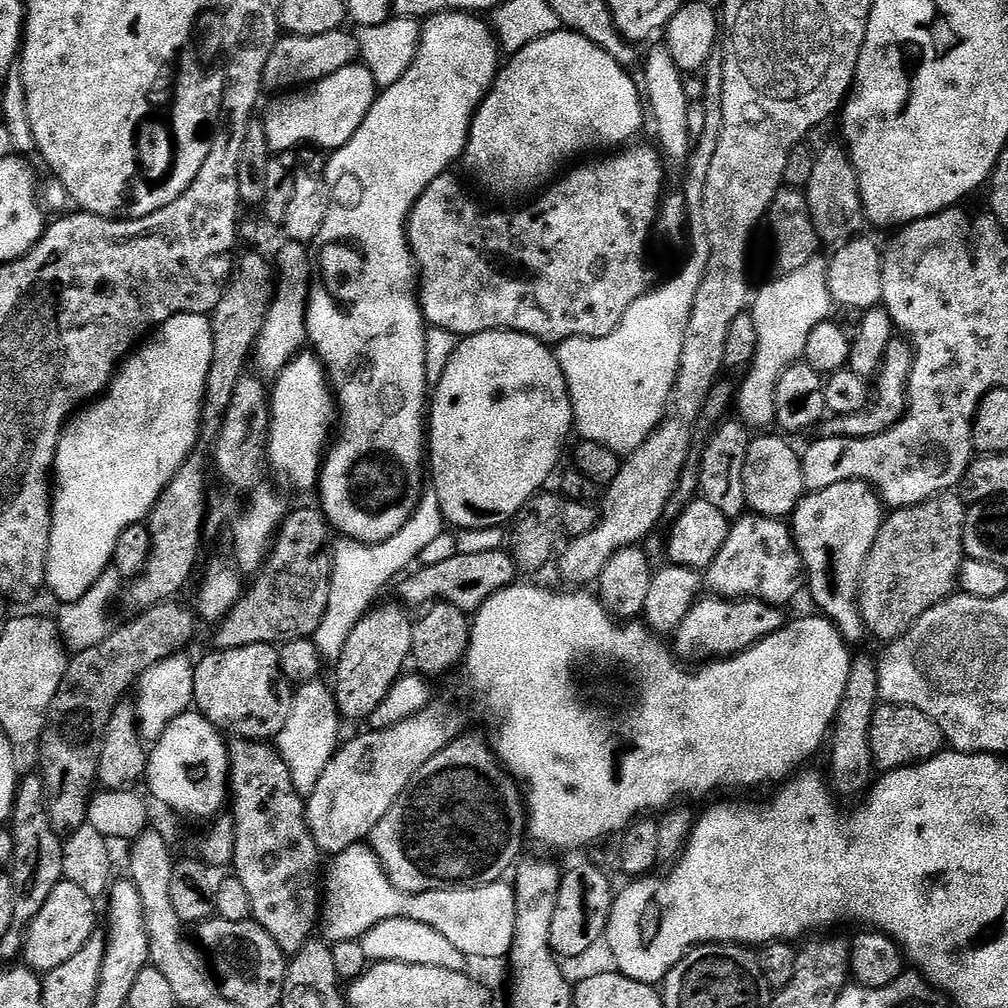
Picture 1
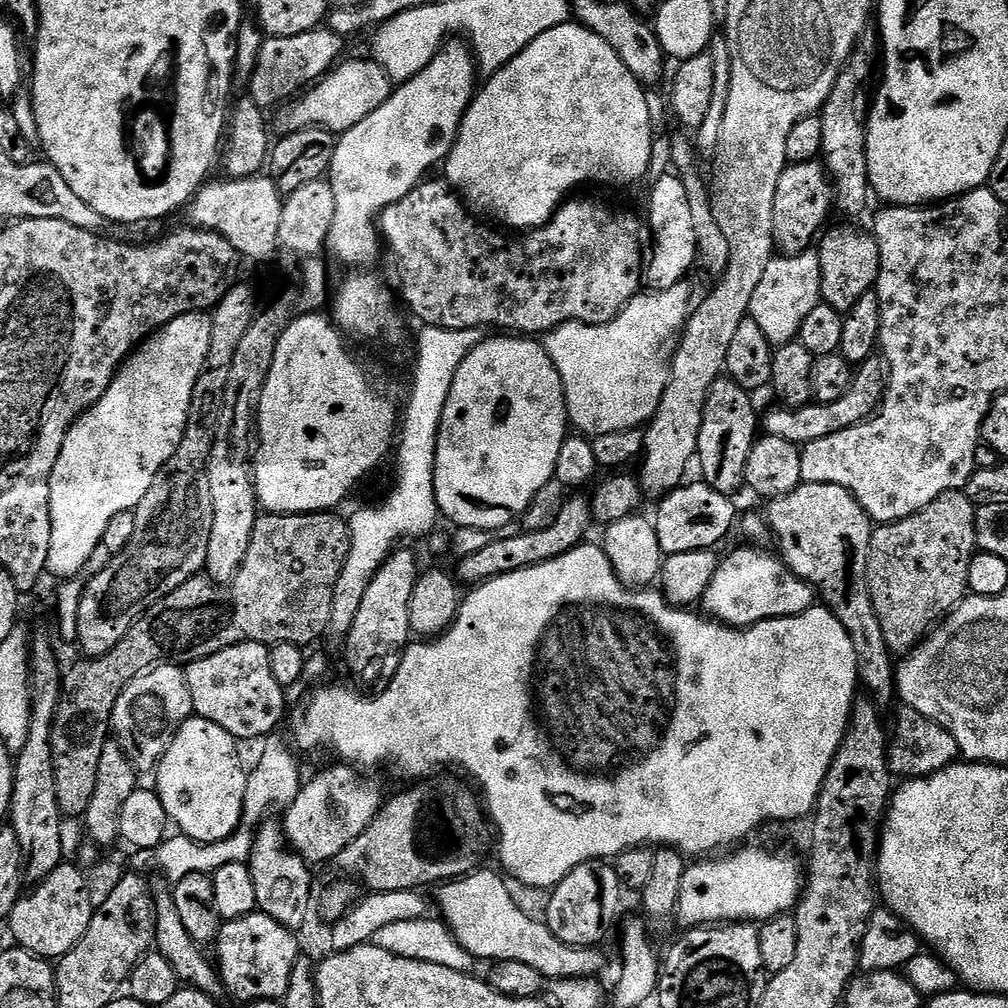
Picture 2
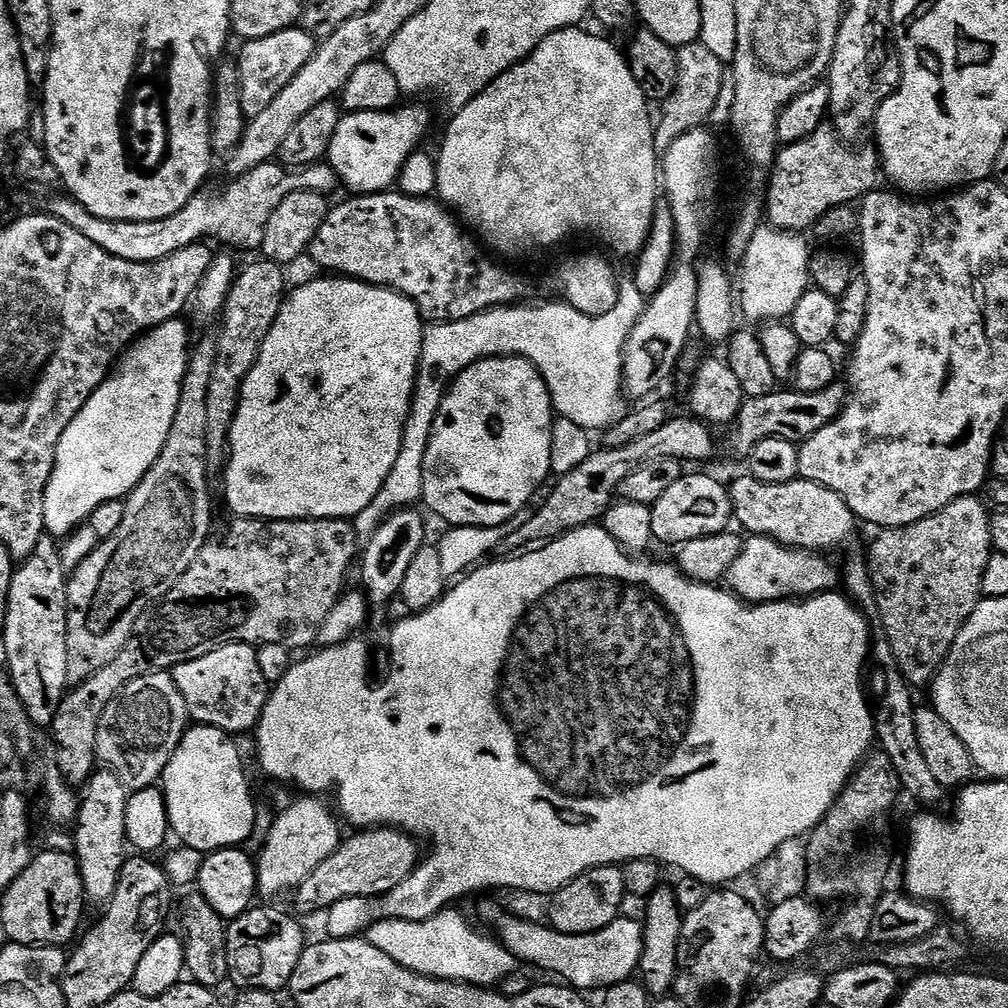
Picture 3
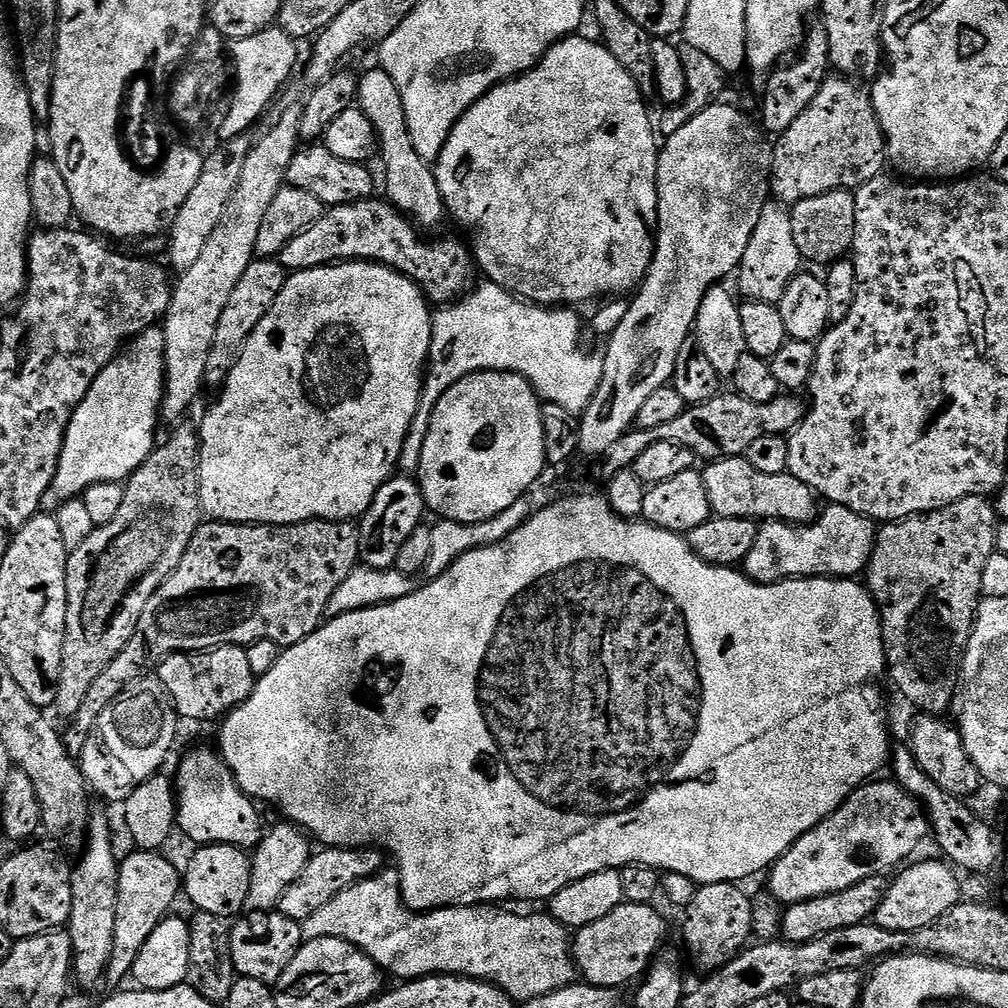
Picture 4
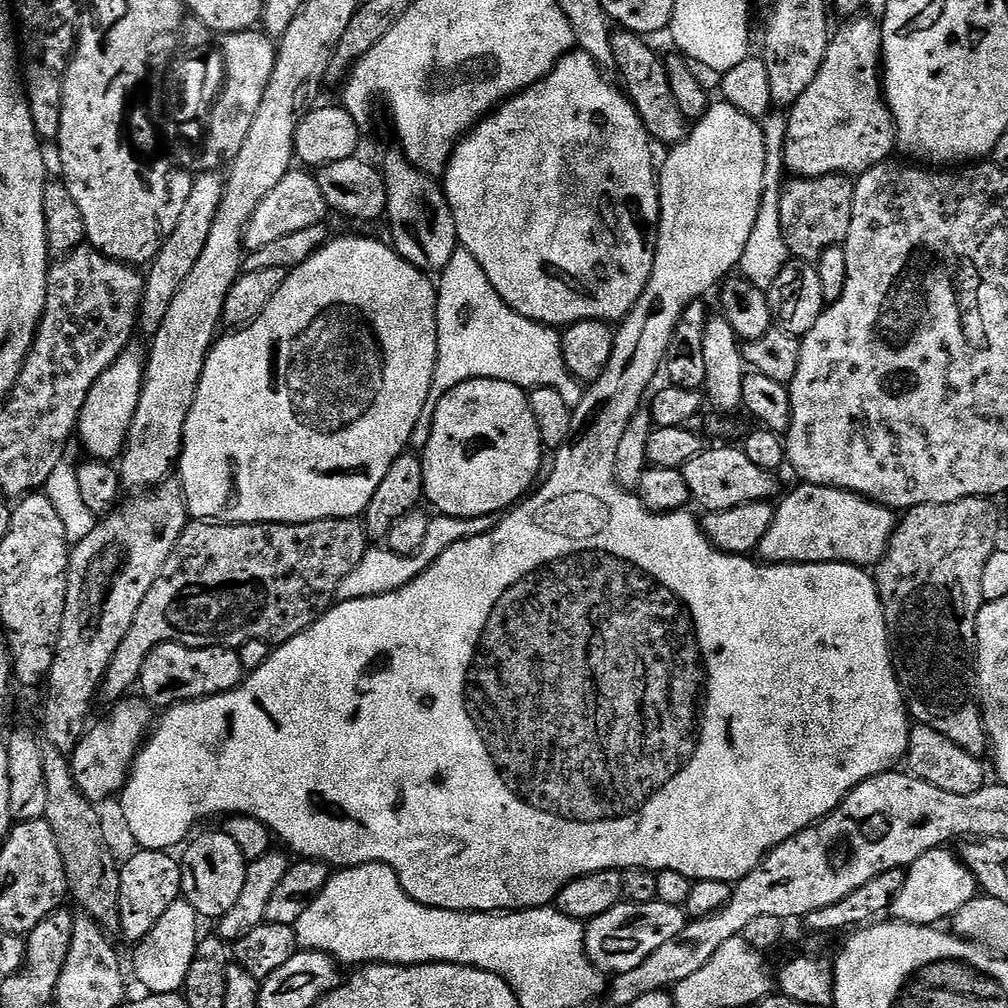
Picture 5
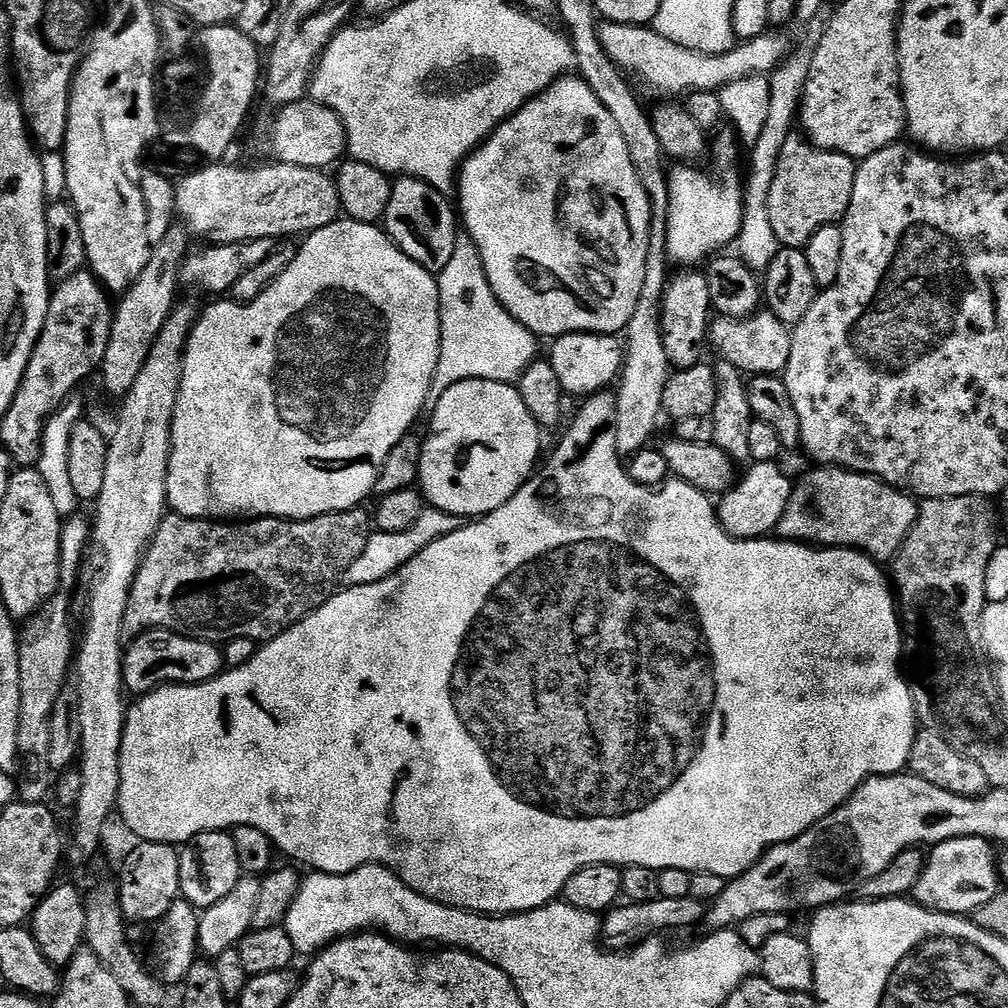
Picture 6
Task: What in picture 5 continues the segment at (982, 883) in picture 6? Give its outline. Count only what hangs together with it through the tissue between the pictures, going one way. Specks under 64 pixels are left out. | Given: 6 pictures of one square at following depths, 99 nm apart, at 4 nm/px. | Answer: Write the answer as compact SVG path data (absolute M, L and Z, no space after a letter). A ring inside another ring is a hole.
M941 846L922 854L906 869L906 883L898 890L890 909L891 919L901 924L939 925L978 895L976 876L951 847Z

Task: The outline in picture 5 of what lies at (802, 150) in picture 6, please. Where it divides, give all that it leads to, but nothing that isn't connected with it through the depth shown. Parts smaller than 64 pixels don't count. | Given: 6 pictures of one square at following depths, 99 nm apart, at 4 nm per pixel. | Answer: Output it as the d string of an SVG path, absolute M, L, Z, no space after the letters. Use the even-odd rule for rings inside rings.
M843 174L818 178L792 178L783 185L782 232L789 253L805 263L817 263L828 248L843 245L854 214L855 183Z

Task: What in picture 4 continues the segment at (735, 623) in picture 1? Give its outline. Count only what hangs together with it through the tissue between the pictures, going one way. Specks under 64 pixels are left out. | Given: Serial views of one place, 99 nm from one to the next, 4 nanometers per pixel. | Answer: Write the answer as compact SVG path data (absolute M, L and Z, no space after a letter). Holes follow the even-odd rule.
M828 504L811 524L787 524L784 520L766 520L756 529L754 547L746 554L742 565L744 575L755 584L777 584L783 580L795 580L805 576L831 576L833 578L856 578L867 569L876 545L877 525L868 517L846 506Z

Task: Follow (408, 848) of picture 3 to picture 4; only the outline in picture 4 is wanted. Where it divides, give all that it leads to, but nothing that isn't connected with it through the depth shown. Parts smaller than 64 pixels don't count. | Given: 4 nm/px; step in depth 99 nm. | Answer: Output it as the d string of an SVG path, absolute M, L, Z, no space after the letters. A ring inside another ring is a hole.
M327 846L313 851L306 862L306 870L280 895L278 911L291 920L303 921L315 914L321 906L326 906L330 898L338 898L350 886L363 880L371 880L380 875L385 867L385 853L373 846L370 848L330 848Z

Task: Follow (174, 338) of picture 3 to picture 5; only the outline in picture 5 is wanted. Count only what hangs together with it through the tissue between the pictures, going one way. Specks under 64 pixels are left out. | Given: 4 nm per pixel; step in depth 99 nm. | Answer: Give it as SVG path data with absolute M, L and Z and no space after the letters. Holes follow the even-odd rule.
M129 346L111 366L102 373L98 382L88 392L86 402L80 411L78 440L84 443L87 455L94 460L115 461L123 453L124 442L128 439L128 427L138 408L138 398L144 385L146 352L142 347Z

